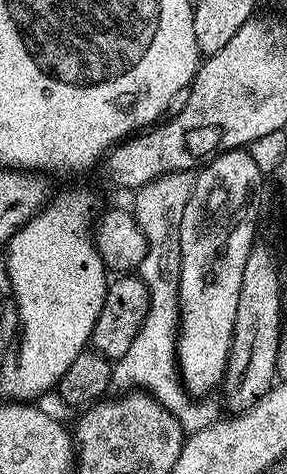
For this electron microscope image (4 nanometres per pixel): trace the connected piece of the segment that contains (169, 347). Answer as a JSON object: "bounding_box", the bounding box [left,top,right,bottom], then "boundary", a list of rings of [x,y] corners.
{"bounding_box":[111,171,213,431],"boundary":[[[180,171],[166,173],[153,179],[134,194],[135,221],[147,240],[147,254],[137,270],[151,296],[151,306],[143,329],[133,339],[127,356],[114,362],[111,383],[119,391],[145,391],[158,399],[176,417],[184,430],[194,431],[210,425],[213,417],[199,399],[192,399],[181,384],[179,366],[175,355],[175,343],[179,332],[179,276],[181,275],[181,215],[185,215],[185,203],[193,195],[195,173]]]}

